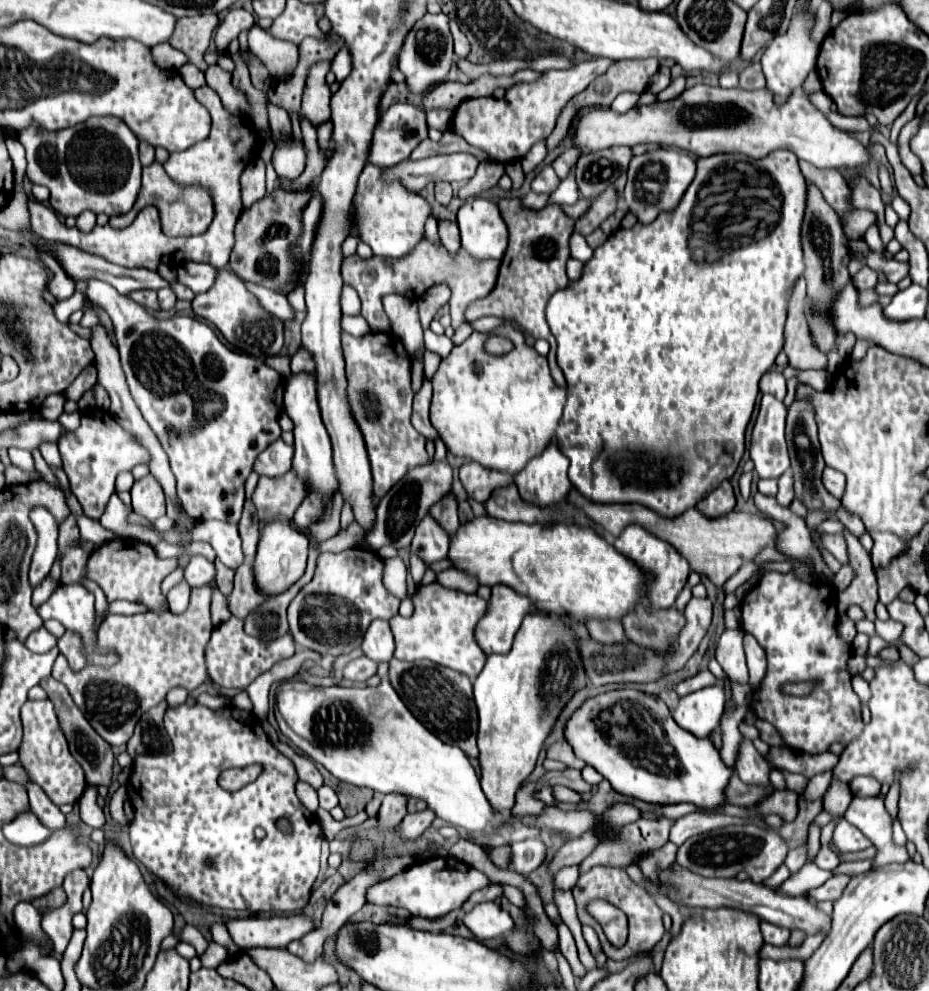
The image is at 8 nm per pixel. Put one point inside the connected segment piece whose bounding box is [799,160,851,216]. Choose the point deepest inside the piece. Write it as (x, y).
(831, 182)

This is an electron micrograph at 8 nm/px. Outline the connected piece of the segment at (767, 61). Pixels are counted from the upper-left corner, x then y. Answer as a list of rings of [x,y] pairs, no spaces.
[[[811,10],[797,12],[795,18],[791,20],[787,32],[775,36],[771,40],[771,44],[767,46],[767,50],[763,52],[763,56],[761,56],[761,66],[763,66],[763,74],[765,74],[765,80],[767,80],[767,90],[775,96],[775,104],[783,104],[787,100],[787,96],[797,86],[803,84],[803,80],[807,78],[807,74],[811,70],[815,70],[819,46],[809,36],[811,26],[813,26],[813,14],[811,14]]]

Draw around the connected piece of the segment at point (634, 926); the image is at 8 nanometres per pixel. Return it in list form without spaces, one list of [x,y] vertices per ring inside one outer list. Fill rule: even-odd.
[[[593,866],[589,872],[581,874],[577,884],[573,886],[573,898],[575,898],[575,904],[577,904],[577,916],[579,916],[579,922],[581,924],[587,924],[591,926],[599,940],[601,940],[601,948],[603,952],[607,954],[607,958],[611,960],[625,960],[625,958],[631,958],[631,956],[637,956],[637,954],[643,954],[645,950],[651,950],[663,936],[665,928],[663,928],[663,912],[661,908],[655,904],[655,900],[647,894],[647,890],[643,886],[637,886],[635,882],[631,882],[631,878],[627,876],[627,872],[623,868],[615,868],[609,866]],[[593,898],[603,898],[611,904],[615,904],[617,908],[621,908],[627,918],[629,918],[629,938],[625,942],[625,946],[621,948],[615,948],[603,934],[601,926],[597,924],[597,920],[593,916],[587,914],[585,906],[593,900]]]

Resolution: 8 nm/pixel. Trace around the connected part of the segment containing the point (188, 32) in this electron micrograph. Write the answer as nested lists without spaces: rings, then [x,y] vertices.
[[[217,14],[179,18],[175,24],[175,32],[169,38],[169,44],[185,52],[191,58],[191,62],[195,62],[201,70],[205,70],[207,64],[203,62],[203,52],[207,50],[207,42],[211,42],[211,36],[217,24],[219,24]]]

